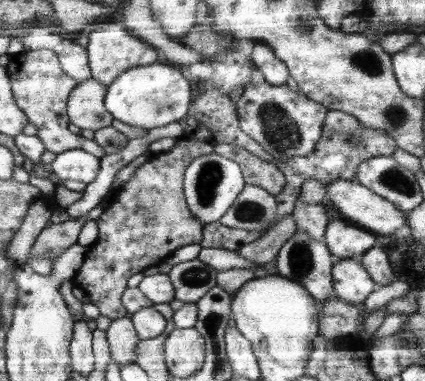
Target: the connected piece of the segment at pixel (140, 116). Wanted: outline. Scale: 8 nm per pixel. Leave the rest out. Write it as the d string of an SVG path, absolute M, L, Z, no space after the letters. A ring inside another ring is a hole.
M154 62L150 66L132 67L120 74L108 86L105 102L115 120L150 130L186 117L191 110L192 91L190 82L182 76L180 70Z

